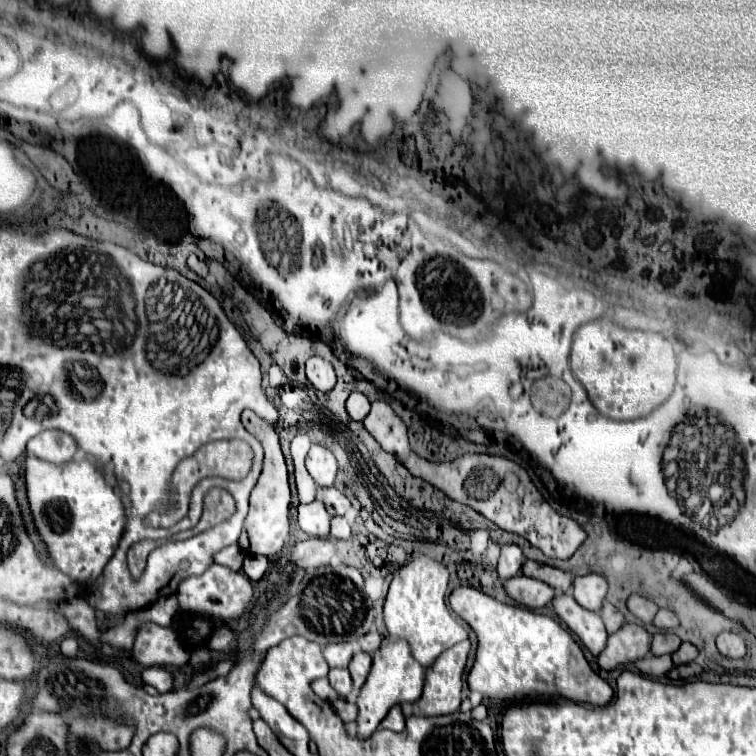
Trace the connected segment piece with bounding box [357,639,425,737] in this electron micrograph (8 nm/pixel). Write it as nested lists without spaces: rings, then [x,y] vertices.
[[[389,639],[387,643],[383,643],[373,653],[371,673],[369,673],[367,683],[361,687],[359,697],[357,697],[359,737],[373,735],[393,705],[399,705],[403,701],[411,701],[411,703],[417,701],[421,697],[421,691],[423,691],[423,681],[425,681],[425,669],[411,655],[411,649],[407,647],[405,639]]]

